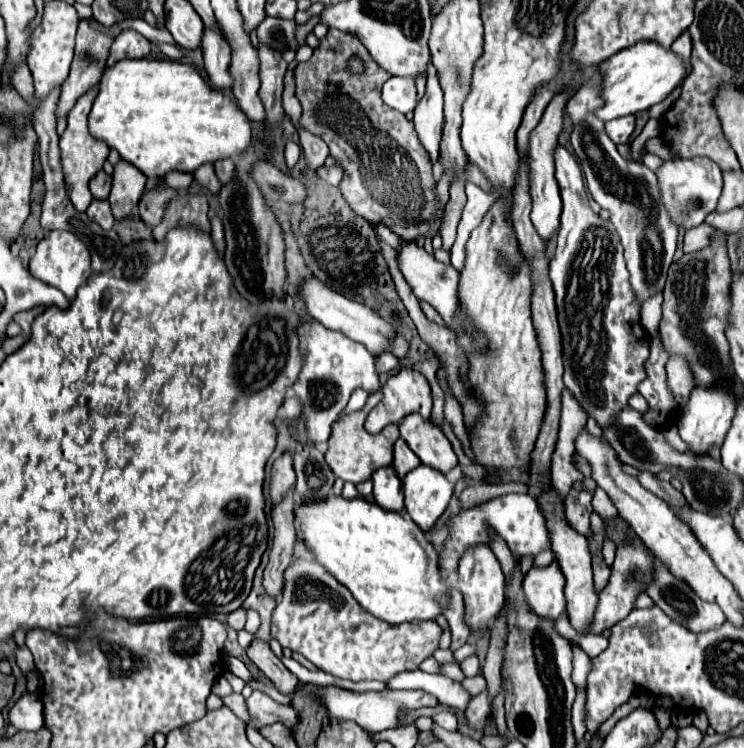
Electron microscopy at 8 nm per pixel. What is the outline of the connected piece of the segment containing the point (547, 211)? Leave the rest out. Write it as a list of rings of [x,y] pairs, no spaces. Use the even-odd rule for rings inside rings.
[[[570,92],[564,94],[556,94],[552,98],[552,102],[548,104],[540,124],[532,130],[530,134],[530,142],[526,148],[526,164],[528,164],[528,180],[530,180],[530,196],[532,196],[532,224],[536,228],[536,232],[540,234],[540,238],[544,242],[550,242],[552,236],[556,236],[556,230],[560,228],[560,214],[562,214],[562,198],[560,198],[560,190],[558,190],[558,182],[554,178],[554,146],[558,142],[558,134],[562,130],[562,110],[568,102]]]

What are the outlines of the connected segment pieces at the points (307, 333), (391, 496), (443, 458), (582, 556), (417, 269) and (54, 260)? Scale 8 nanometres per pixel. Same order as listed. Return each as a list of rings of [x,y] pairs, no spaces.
[[[316,320],[302,322],[296,328],[296,334],[300,340],[304,364],[298,380],[292,384],[292,392],[302,402],[302,418],[306,424],[308,442],[324,444],[330,438],[332,422],[346,408],[352,390],[364,388],[368,392],[376,392],[380,388],[374,368],[374,356],[366,350],[364,344],[350,340],[338,330],[328,330]]]
[[[392,466],[380,468],[372,474],[374,482],[374,498],[376,504],[384,506],[386,510],[400,512],[404,508],[404,494],[402,494],[402,482],[392,470]]]
[[[408,414],[402,418],[398,428],[400,436],[408,446],[412,446],[412,450],[416,450],[422,464],[428,464],[442,474],[450,472],[458,464],[452,444],[434,422],[420,418],[420,414]]]
[[[546,486],[546,494],[542,496],[542,514],[544,514],[546,526],[550,530],[552,552],[554,552],[554,556],[560,564],[560,570],[566,578],[566,588],[564,588],[566,602],[568,602],[566,614],[568,614],[574,630],[580,632],[592,622],[592,616],[594,616],[594,610],[596,610],[596,604],[598,604],[598,596],[596,596],[594,586],[592,586],[592,558],[590,558],[590,552],[588,552],[588,540],[568,526],[568,522],[564,518],[564,506],[556,498],[552,486]]]
[[[400,240],[400,246],[396,248],[396,252],[398,252],[400,272],[406,278],[406,282],[410,284],[412,292],[416,294],[416,298],[418,300],[426,300],[430,306],[434,306],[438,310],[438,314],[442,316],[442,320],[446,322],[448,328],[458,326],[460,320],[464,320],[462,314],[460,314],[458,296],[456,296],[458,270],[454,270],[454,266],[450,266],[450,264],[438,262],[434,256],[430,256],[422,246],[418,246],[412,240]]]
[[[54,230],[44,240],[40,240],[40,244],[36,248],[36,254],[30,260],[30,272],[38,280],[42,280],[42,282],[46,282],[46,284],[56,286],[58,290],[62,290],[68,300],[74,300],[76,298],[76,290],[80,286],[84,286],[88,282],[88,278],[92,276],[88,248],[74,234],[70,234],[66,230],[62,230],[62,232]]]

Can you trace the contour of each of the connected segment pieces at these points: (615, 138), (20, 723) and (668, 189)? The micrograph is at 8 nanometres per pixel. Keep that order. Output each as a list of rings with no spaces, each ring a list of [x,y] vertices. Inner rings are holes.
[[[634,116],[616,118],[606,124],[606,134],[614,144],[628,144],[632,132],[634,132]]]
[[[26,692],[10,710],[8,714],[8,724],[14,726],[18,732],[36,732],[44,726],[44,716],[42,716],[42,702],[36,694]]]
[[[688,158],[688,160],[666,160],[658,170],[660,198],[668,210],[668,216],[676,226],[690,230],[700,226],[704,218],[716,210],[716,202],[722,192],[722,170],[710,158]]]

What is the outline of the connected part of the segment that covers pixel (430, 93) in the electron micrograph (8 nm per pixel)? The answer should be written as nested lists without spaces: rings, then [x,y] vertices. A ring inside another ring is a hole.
[[[430,64],[426,94],[414,110],[414,128],[416,128],[416,134],[420,138],[420,144],[428,152],[432,164],[438,160],[438,148],[440,148],[442,126],[444,126],[442,112],[444,112],[444,98],[442,98],[442,90],[438,84],[436,68]]]

